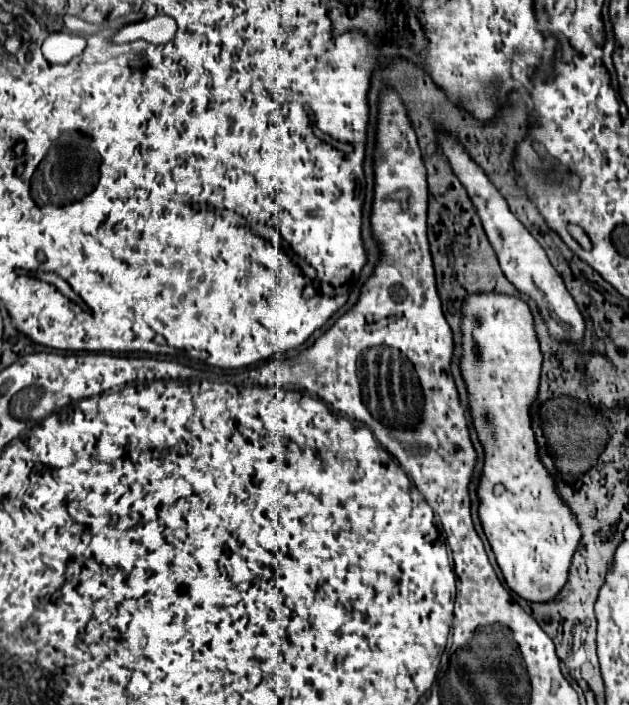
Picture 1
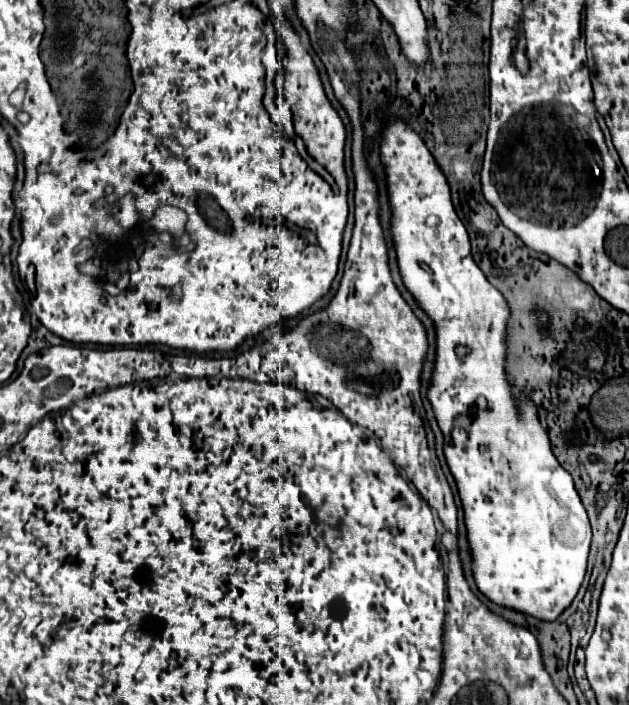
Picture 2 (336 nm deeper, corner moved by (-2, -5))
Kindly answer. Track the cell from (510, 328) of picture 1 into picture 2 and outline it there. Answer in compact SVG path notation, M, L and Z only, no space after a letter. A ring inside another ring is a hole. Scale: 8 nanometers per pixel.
M403 121L387 125L381 141L381 159L389 179L389 201L393 209L391 231L401 277L437 329L437 359L429 401L443 431L445 459L457 481L463 503L477 587L497 605L553 621L571 605L585 577L591 545L587 511L573 485L571 473L561 467L551 451L549 433L539 421L535 401L527 391L515 393L509 383L505 365L511 311L501 291L487 281L471 255L469 235L453 209L445 175L423 139ZM423 265L427 265L429 271L425 271Z

